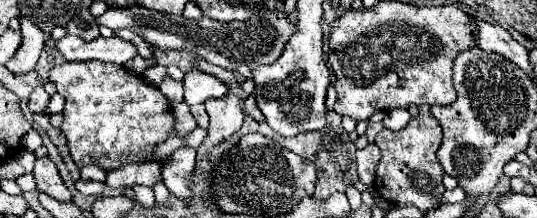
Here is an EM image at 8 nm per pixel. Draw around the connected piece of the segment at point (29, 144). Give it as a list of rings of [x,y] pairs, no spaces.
[[[32,129],[30,133],[26,133],[24,137],[22,137],[22,147],[26,149],[26,151],[36,151],[38,147],[42,147],[42,139],[40,139],[40,135]]]

